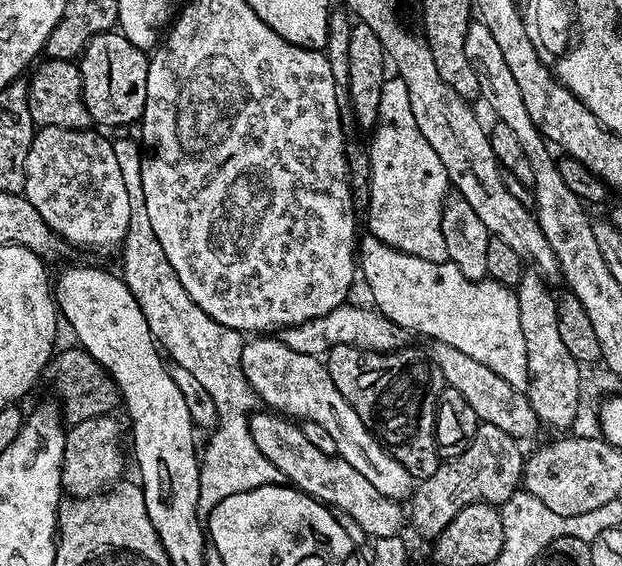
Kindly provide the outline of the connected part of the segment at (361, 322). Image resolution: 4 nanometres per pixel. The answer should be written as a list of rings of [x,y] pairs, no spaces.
[[[351,304],[338,305],[336,309],[329,311],[329,315],[282,330],[281,339],[285,347],[293,347],[293,351],[301,351],[310,357],[319,357],[334,345],[355,345],[359,349],[371,349],[374,353],[393,353],[408,344],[407,330],[390,321],[384,313],[374,307],[362,309],[359,305]]]

